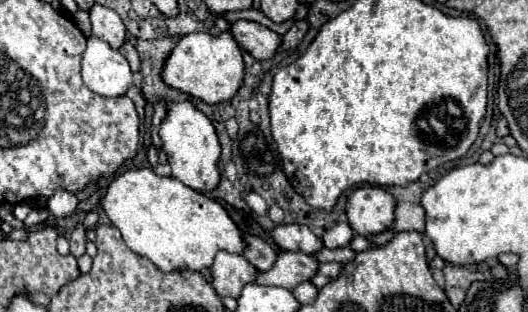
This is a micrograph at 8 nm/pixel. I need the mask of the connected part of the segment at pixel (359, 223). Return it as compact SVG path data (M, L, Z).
M363 186L353 190L345 202L349 226L361 236L373 236L391 228L395 216L395 198L381 186Z

